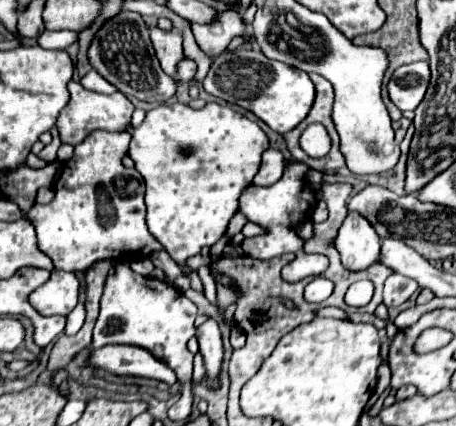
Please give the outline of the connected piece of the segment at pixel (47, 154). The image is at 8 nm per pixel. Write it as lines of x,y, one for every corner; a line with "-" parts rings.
56,127
52,129
52,143
50,145
46,145
38,155
40,155
40,159
44,159
44,161
56,161
56,151
58,151
58,147
60,147
60,139
58,139
58,133
56,133

